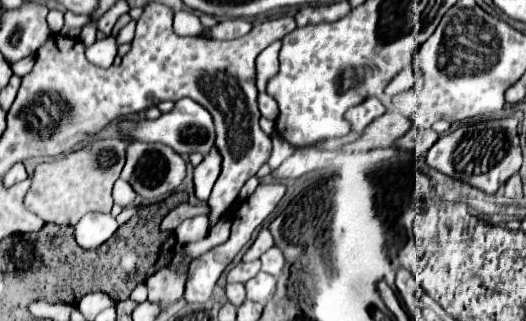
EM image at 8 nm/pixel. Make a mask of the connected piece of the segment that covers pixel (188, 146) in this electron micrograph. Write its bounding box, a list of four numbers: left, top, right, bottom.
[120,98,216,156]

